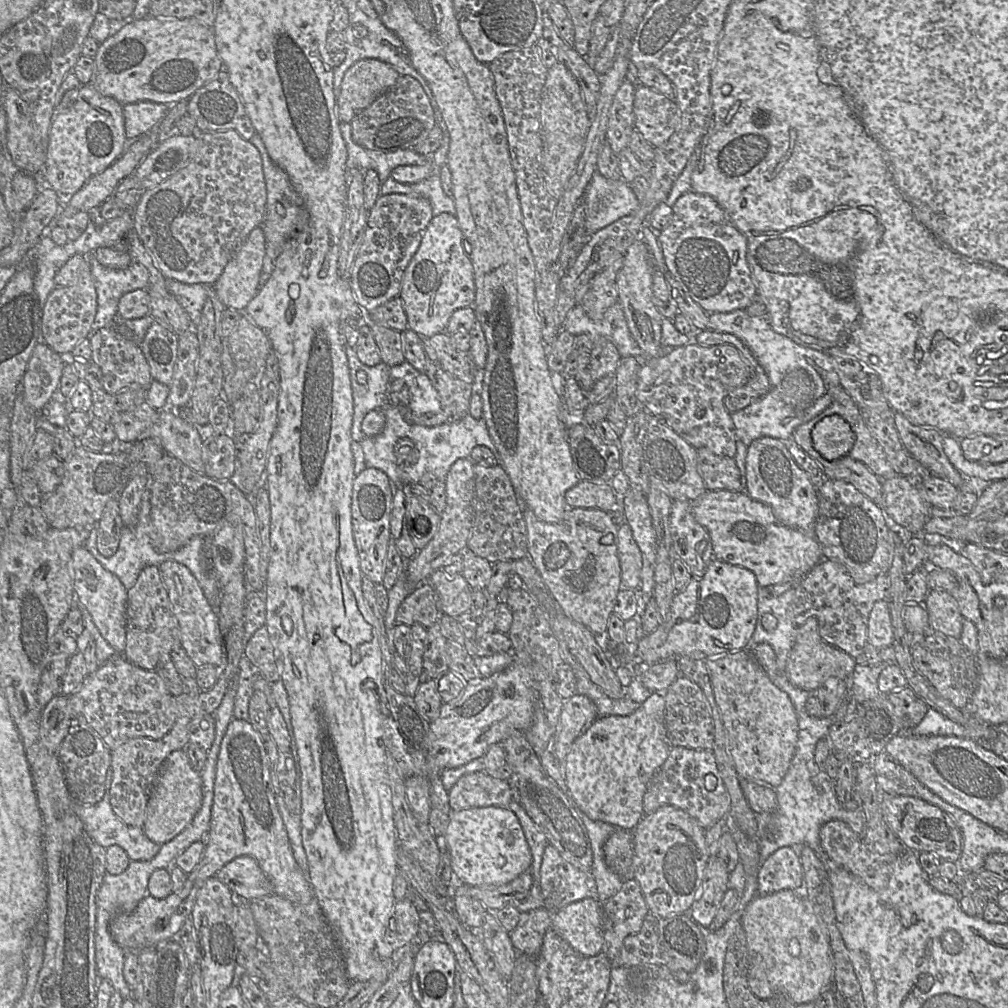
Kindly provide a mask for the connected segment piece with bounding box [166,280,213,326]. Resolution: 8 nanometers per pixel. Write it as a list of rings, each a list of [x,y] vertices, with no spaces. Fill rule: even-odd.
[[[166,280],[169,293],[188,314],[191,323],[197,326],[205,301],[213,292],[212,286],[205,284],[185,284],[175,280]]]

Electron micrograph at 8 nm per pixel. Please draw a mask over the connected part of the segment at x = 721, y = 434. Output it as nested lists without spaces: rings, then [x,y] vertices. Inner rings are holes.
[[[694,341],[681,347],[661,347],[659,355],[646,359],[638,371],[636,396],[646,410],[666,424],[696,450],[707,448],[718,456],[734,458],[736,433],[731,413],[724,406],[724,398],[732,389],[749,382],[752,369],[732,345],[700,346]]]

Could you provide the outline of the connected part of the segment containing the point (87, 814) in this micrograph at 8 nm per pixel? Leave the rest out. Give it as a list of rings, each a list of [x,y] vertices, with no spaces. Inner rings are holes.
[[[109,769],[105,781],[105,796],[101,801],[94,805],[80,805],[73,803],[73,811],[83,822],[88,835],[101,847],[106,849],[109,846],[117,845],[125,851],[131,861],[151,860],[159,851],[160,845],[151,841],[145,835],[143,828],[126,825],[112,809],[109,795],[112,774],[112,769]]]

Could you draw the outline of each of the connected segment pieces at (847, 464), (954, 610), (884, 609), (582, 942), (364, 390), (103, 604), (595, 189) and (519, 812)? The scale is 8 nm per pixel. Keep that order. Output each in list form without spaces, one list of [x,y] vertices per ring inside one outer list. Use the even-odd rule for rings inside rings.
[[[844,458],[842,461],[827,461],[821,465],[828,479],[843,480],[852,484],[871,501],[880,504],[883,496],[883,480],[875,475],[866,465],[860,461]]]
[[[929,589],[923,607],[928,613],[931,631],[960,641],[964,618],[954,597],[943,590]]]
[[[878,601],[874,604],[868,618],[867,628],[867,643],[876,649],[892,647],[894,632],[887,602]]]
[[[593,898],[572,902],[551,913],[552,928],[585,956],[603,953],[603,904]]]
[[[346,346],[345,349],[346,357],[348,361],[348,367],[350,372],[350,381],[354,402],[354,414],[352,424],[352,439],[353,441],[361,442],[366,437],[362,431],[361,425],[364,417],[372,410],[382,410],[386,406],[402,406],[402,405],[391,405],[389,400],[389,385],[390,385],[390,367],[381,362],[376,366],[367,366],[363,364],[353,348]],[[359,370],[364,371],[367,374],[366,384],[360,384],[356,378],[356,374]]]
[[[77,547],[72,553],[73,589],[80,605],[86,609],[101,636],[117,654],[126,648],[127,589],[117,576],[105,570],[86,549]]]
[[[595,172],[583,197],[585,222],[589,234],[635,212],[640,203],[630,184],[609,180]]]
[[[511,801],[508,805],[508,809],[517,816],[521,824],[532,857],[529,872],[532,874],[534,881],[538,884],[543,853],[549,842],[521,805],[515,801]]]

